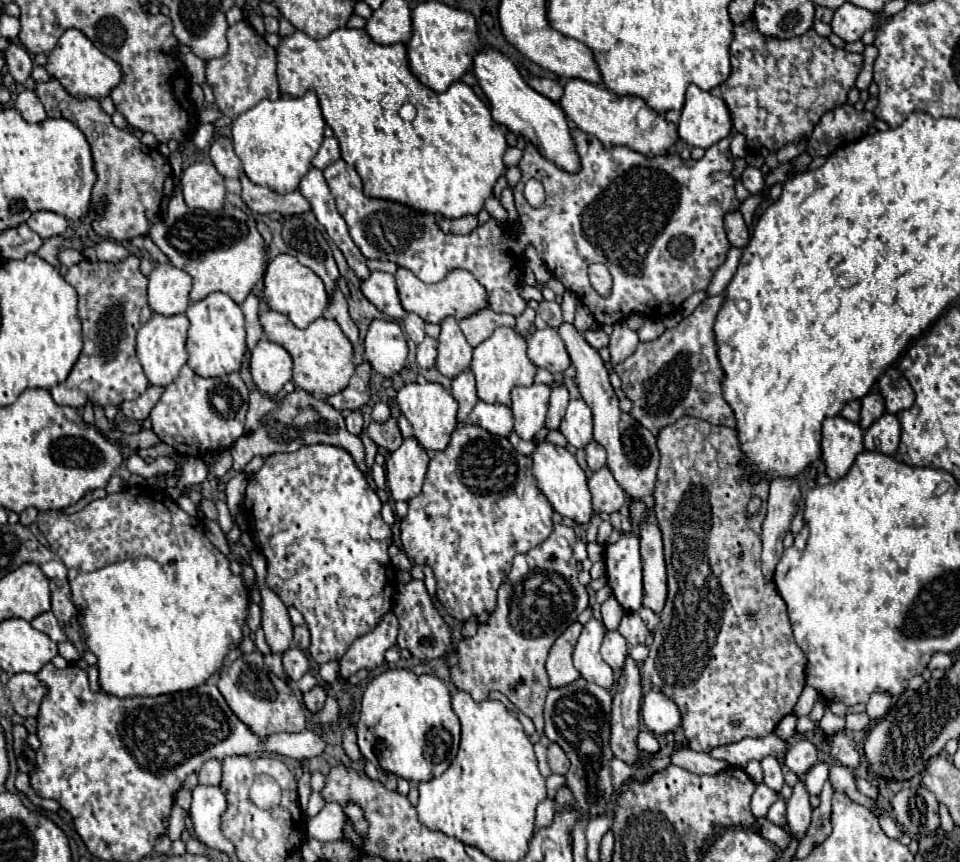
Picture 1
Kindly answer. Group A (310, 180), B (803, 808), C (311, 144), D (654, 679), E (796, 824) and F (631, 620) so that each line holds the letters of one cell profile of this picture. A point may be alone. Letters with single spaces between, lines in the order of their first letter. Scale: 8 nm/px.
A
B E
C
D
F

